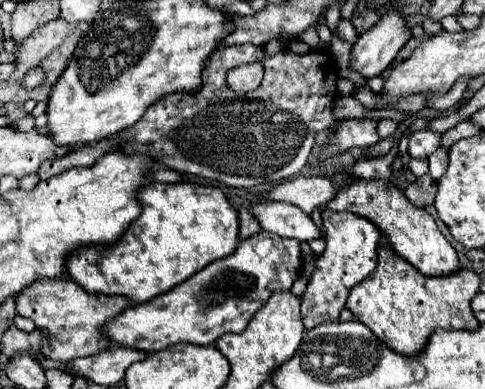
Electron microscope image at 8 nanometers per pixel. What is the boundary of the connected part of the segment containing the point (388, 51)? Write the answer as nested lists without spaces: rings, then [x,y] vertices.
[[[388,11],[370,31],[364,31],[352,47],[352,67],[370,79],[380,75],[412,37],[406,19],[398,11]]]

